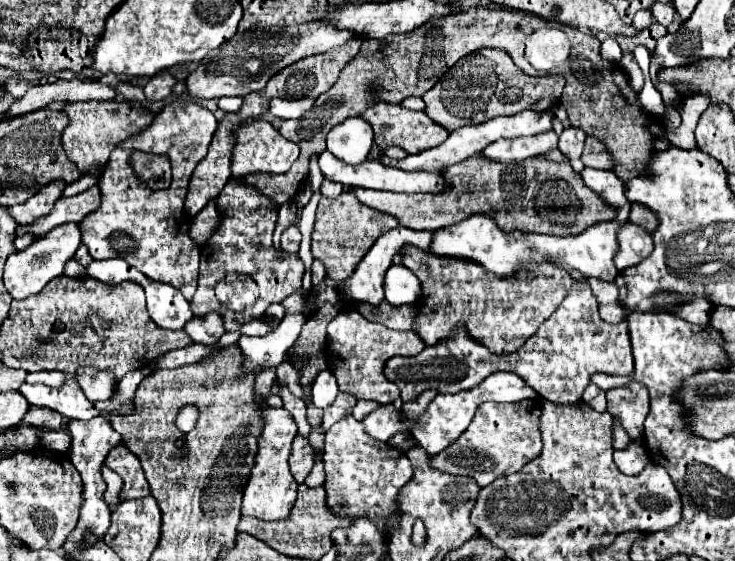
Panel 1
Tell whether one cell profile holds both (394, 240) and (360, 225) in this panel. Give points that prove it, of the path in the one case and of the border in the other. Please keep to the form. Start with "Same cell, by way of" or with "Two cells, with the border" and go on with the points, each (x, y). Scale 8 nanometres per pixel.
Two cells, with the border (339, 283), (345, 281), (354, 272), (361, 259), (365, 257), (373, 243), (383, 233), (388, 233), (399, 225)

